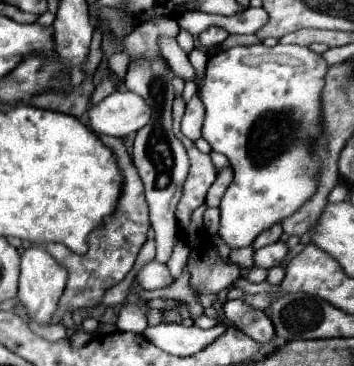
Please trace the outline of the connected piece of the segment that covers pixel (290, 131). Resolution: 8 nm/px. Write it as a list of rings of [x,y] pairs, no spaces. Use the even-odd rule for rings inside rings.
[[[262,44],[236,46],[208,60],[206,74],[200,84],[200,98],[205,108],[202,138],[214,152],[224,154],[234,170],[234,180],[220,204],[222,222],[218,232],[230,250],[252,246],[260,232],[294,214],[314,194],[320,164],[310,154],[310,140],[320,132],[320,90],[326,68],[328,64],[322,62],[318,54],[310,52],[306,46],[294,44],[276,44],[272,48]]]

